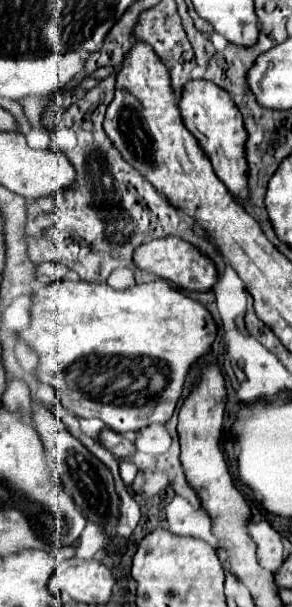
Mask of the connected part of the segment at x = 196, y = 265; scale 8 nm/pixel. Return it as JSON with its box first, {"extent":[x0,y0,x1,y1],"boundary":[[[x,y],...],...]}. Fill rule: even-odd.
{"extent":[135,236,217,292],"boundary":[[[175,236],[159,238],[159,240],[151,240],[147,244],[141,244],[135,250],[135,266],[139,270],[147,270],[151,274],[157,274],[159,278],[169,280],[177,288],[183,288],[189,292],[207,292],[217,282],[215,264],[207,256],[203,256],[193,244],[189,244],[181,238],[175,238]]]}

